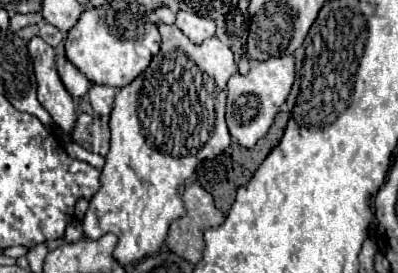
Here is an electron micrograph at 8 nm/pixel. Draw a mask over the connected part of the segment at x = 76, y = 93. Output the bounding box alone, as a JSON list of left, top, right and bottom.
[57,55,91,99]

